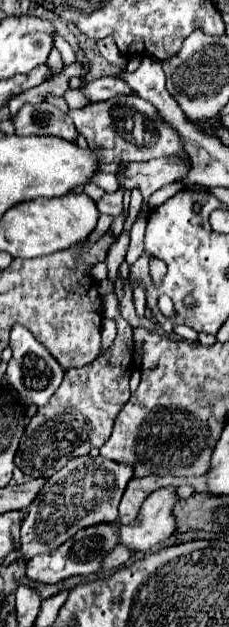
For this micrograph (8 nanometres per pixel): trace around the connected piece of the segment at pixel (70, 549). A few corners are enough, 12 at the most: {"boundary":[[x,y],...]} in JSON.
{"boundary":[[117,523],[77,531],[27,561],[33,581],[89,575],[119,545]]}

